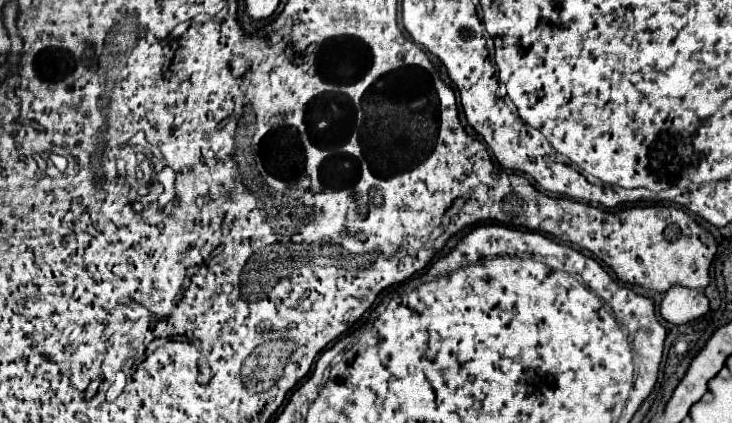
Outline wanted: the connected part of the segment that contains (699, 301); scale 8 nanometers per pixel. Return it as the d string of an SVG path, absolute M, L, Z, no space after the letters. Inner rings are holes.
M675 284L675 288L669 288L665 292L665 298L659 310L667 322L685 324L709 312L709 298L703 294L703 290L693 290L693 288Z

